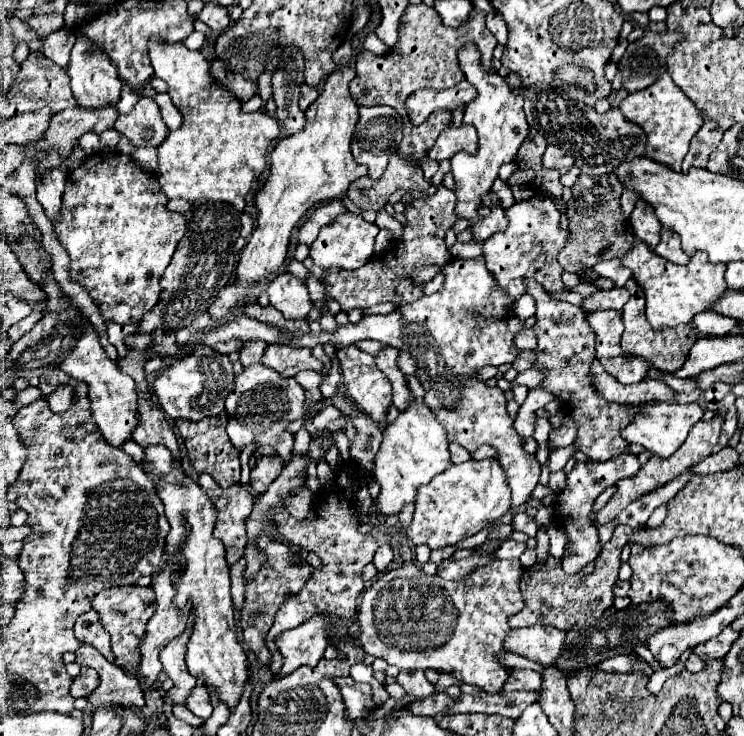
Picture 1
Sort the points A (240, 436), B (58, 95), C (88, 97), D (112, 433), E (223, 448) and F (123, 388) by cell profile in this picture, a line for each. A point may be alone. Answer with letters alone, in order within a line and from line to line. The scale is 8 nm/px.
A
B
C
D F
E

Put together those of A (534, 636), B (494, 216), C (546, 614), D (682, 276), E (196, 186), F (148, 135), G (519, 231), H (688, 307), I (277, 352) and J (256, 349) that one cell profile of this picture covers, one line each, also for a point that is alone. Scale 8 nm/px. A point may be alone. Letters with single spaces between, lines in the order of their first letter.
A
B
C
D H
E
F
G
I
J

